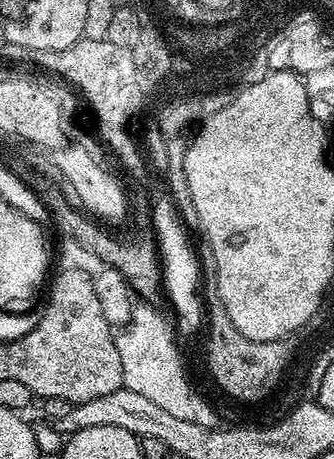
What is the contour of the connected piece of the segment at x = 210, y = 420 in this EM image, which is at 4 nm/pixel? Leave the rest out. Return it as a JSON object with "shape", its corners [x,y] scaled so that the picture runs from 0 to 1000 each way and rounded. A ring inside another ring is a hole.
{"shape":[[[449,658],[404,660],[389,704],[362,717],[350,734],[365,834],[383,850],[431,858],[446,874],[476,878],[533,911],[572,915],[611,932],[641,932],[656,922],[653,906],[638,885],[569,839],[557,821],[524,717],[512,699],[497,699],[461,671],[470,669]]]}

